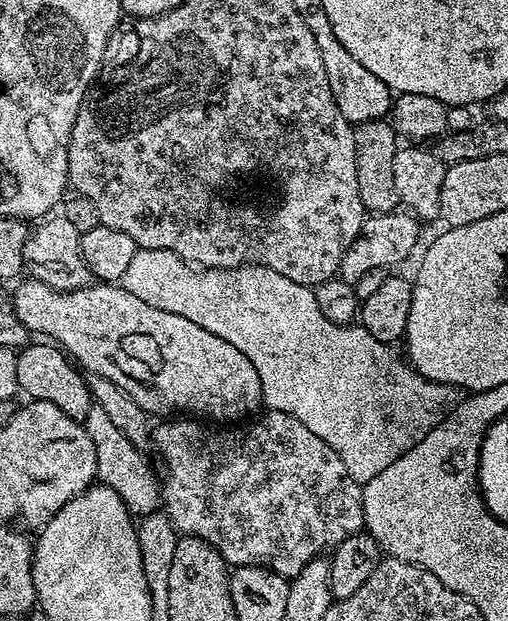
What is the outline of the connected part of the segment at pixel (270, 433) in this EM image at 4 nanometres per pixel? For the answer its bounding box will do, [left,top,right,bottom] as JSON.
[154,411,365,579]

